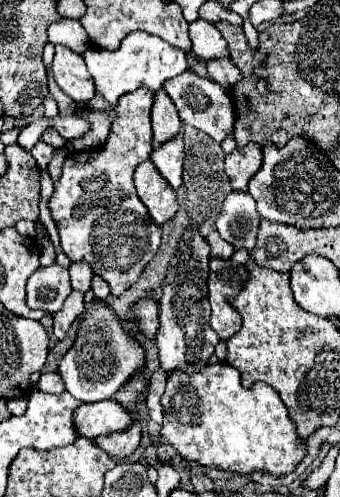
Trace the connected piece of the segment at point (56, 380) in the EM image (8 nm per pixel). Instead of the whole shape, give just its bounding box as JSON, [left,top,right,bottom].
[36,372,66,394]

